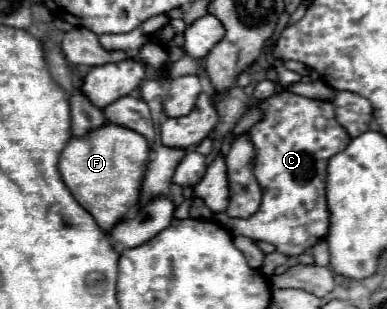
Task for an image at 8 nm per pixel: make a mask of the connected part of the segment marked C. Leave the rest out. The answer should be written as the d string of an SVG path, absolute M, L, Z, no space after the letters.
M288 91L274 93L272 97L258 103L262 119L246 131L246 137L254 145L254 177L262 189L262 205L250 221L220 223L232 235L244 235L254 241L266 241L284 255L300 255L304 249L314 247L328 233L328 205L326 205L326 169L328 161L348 145L350 137L344 127L336 121L336 109L330 101L308 99Z

